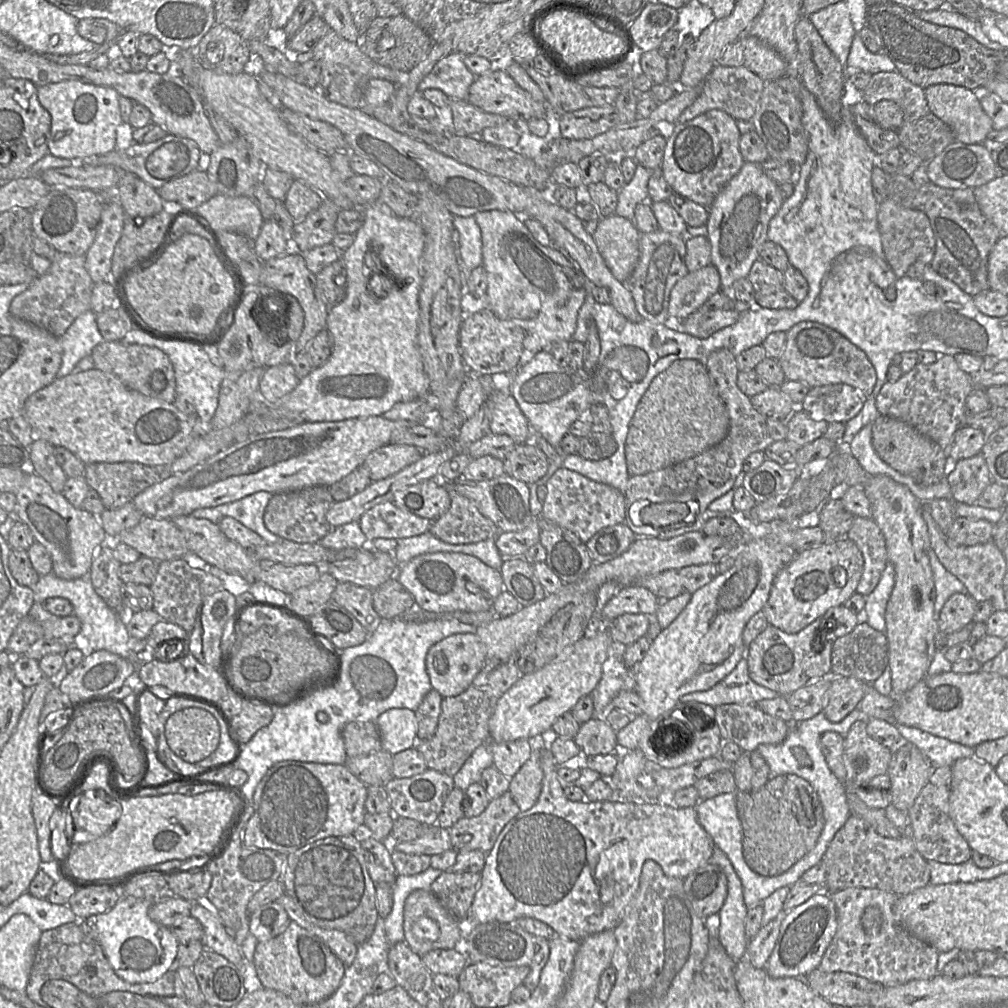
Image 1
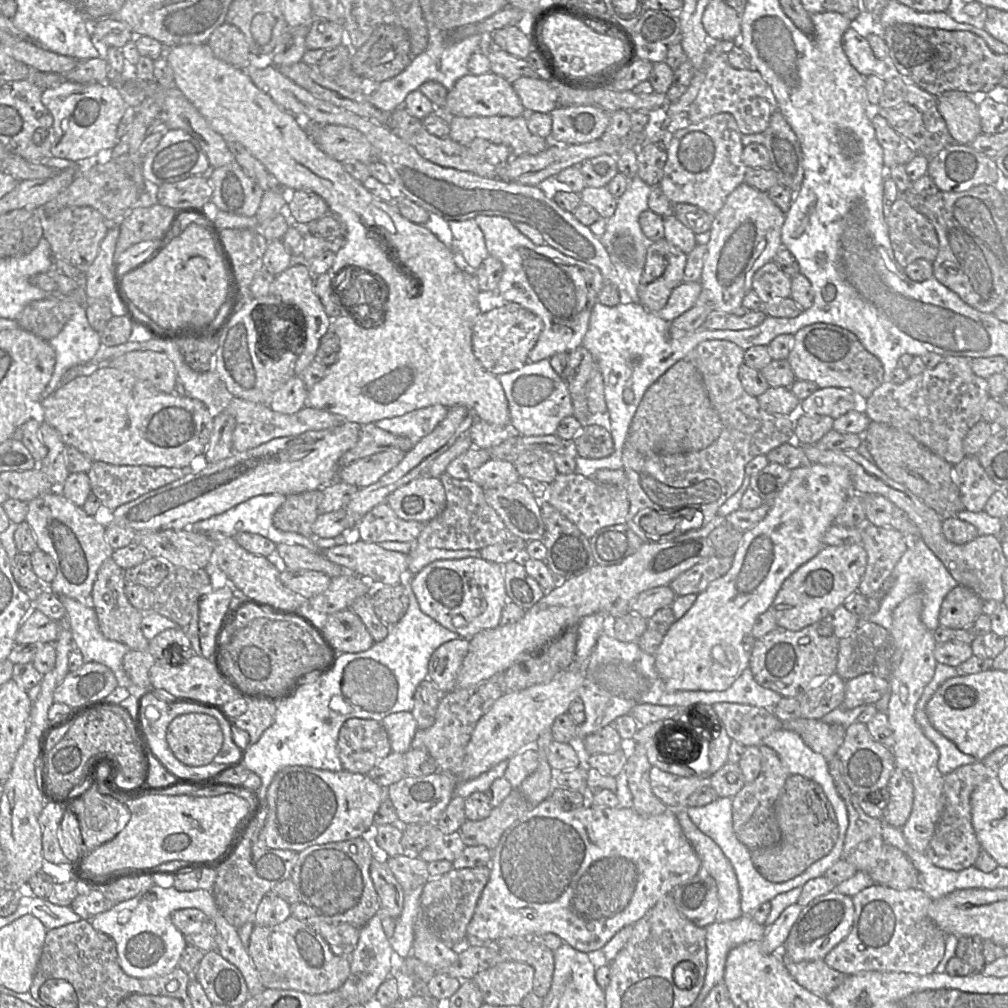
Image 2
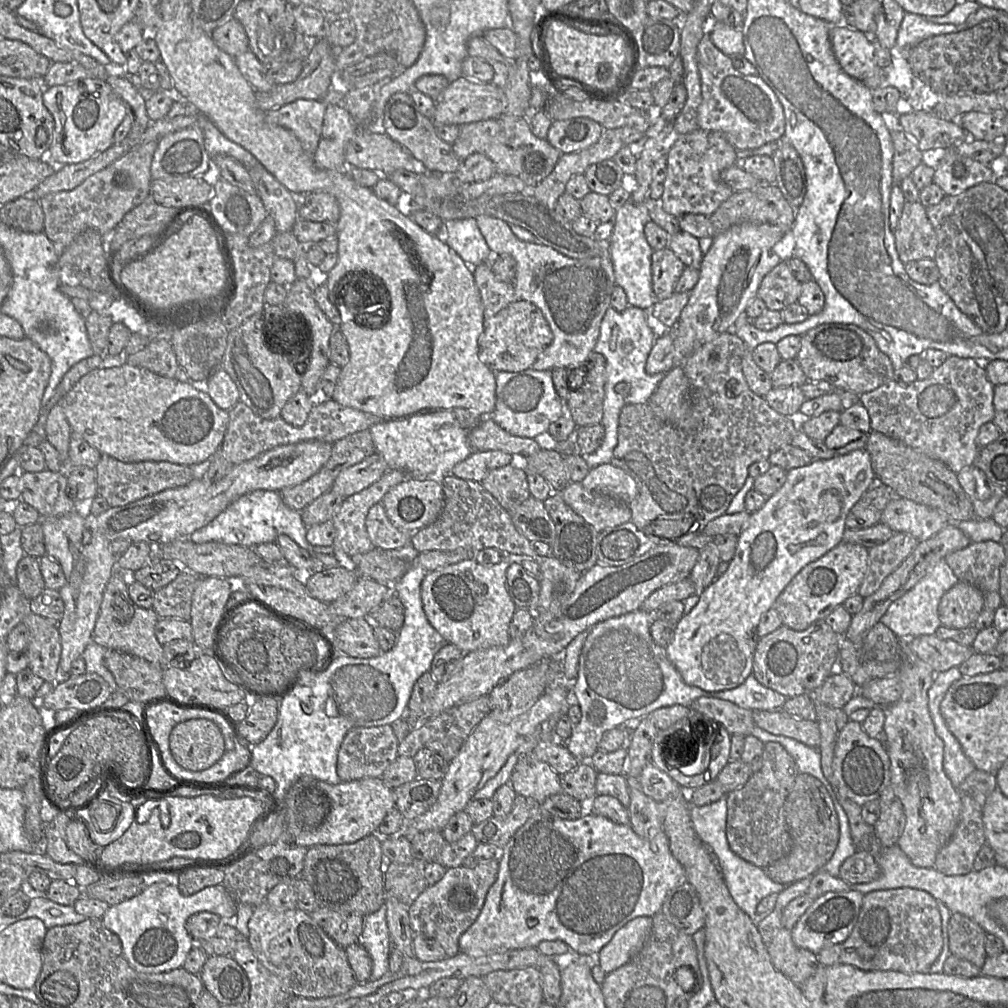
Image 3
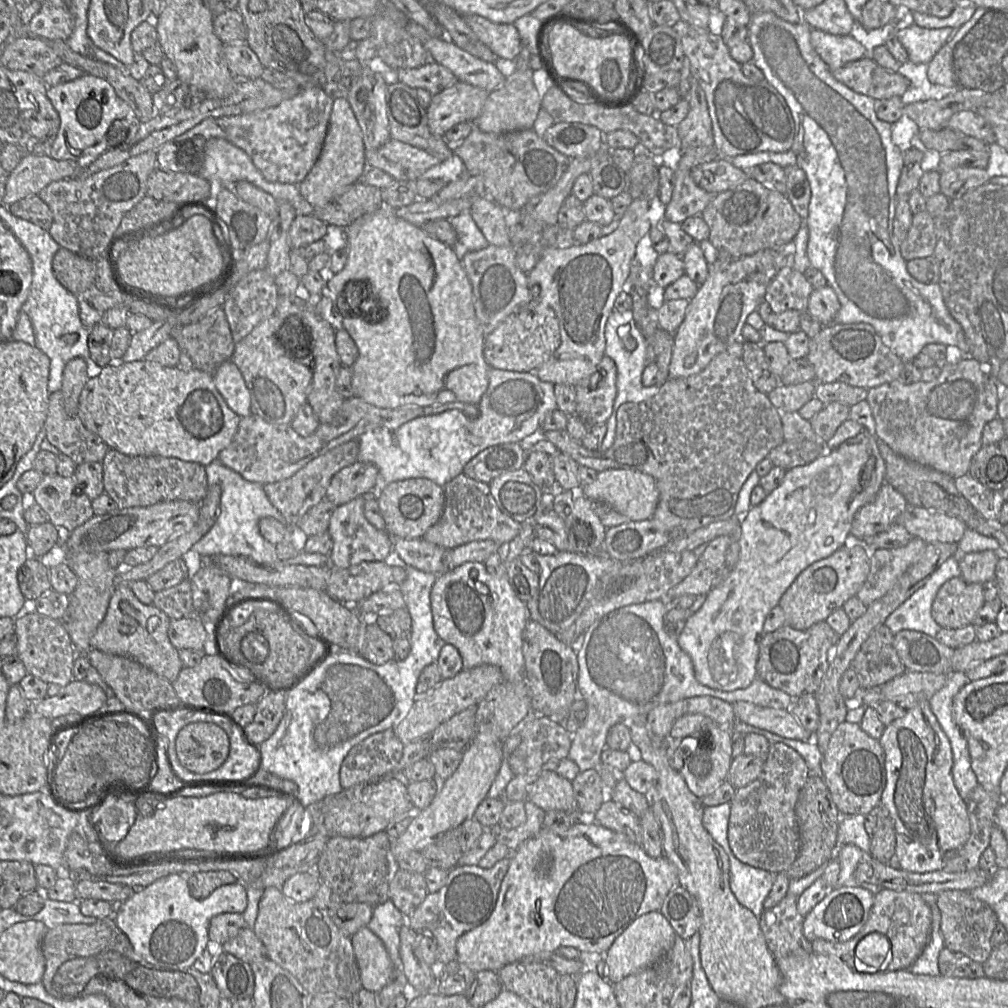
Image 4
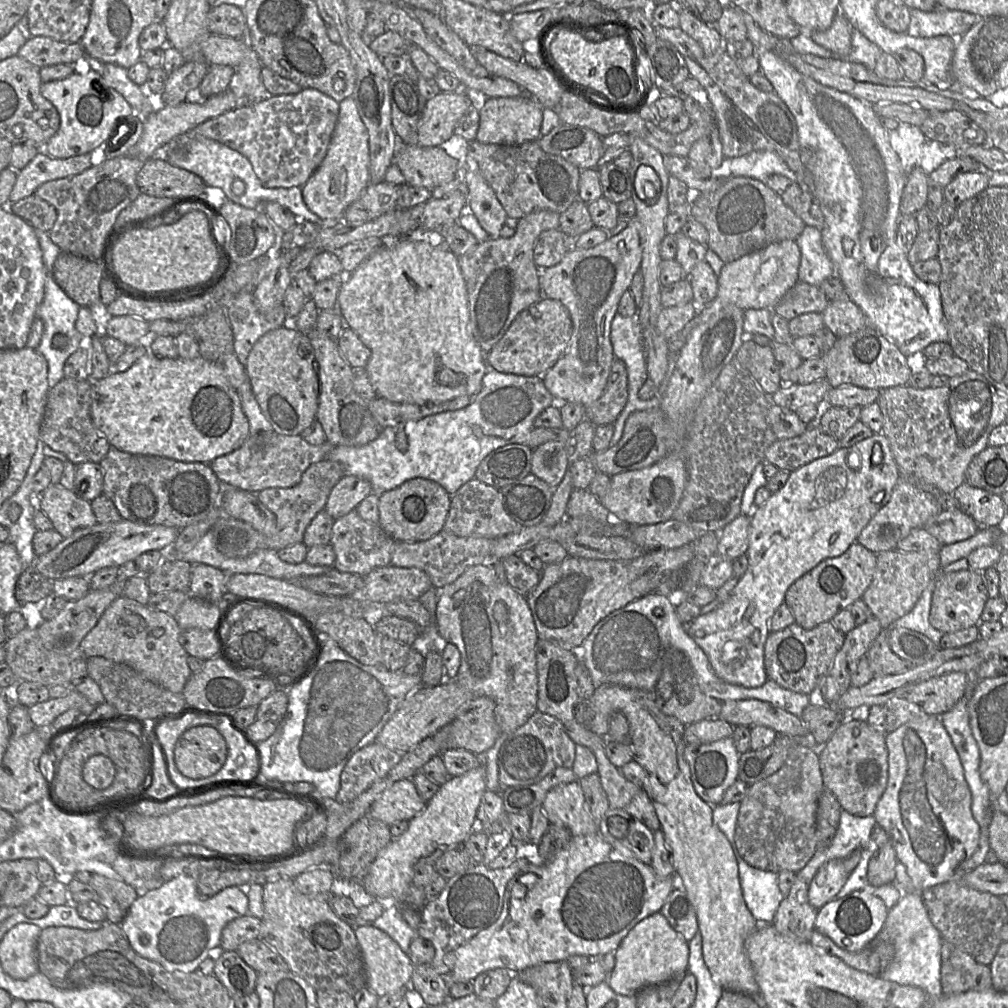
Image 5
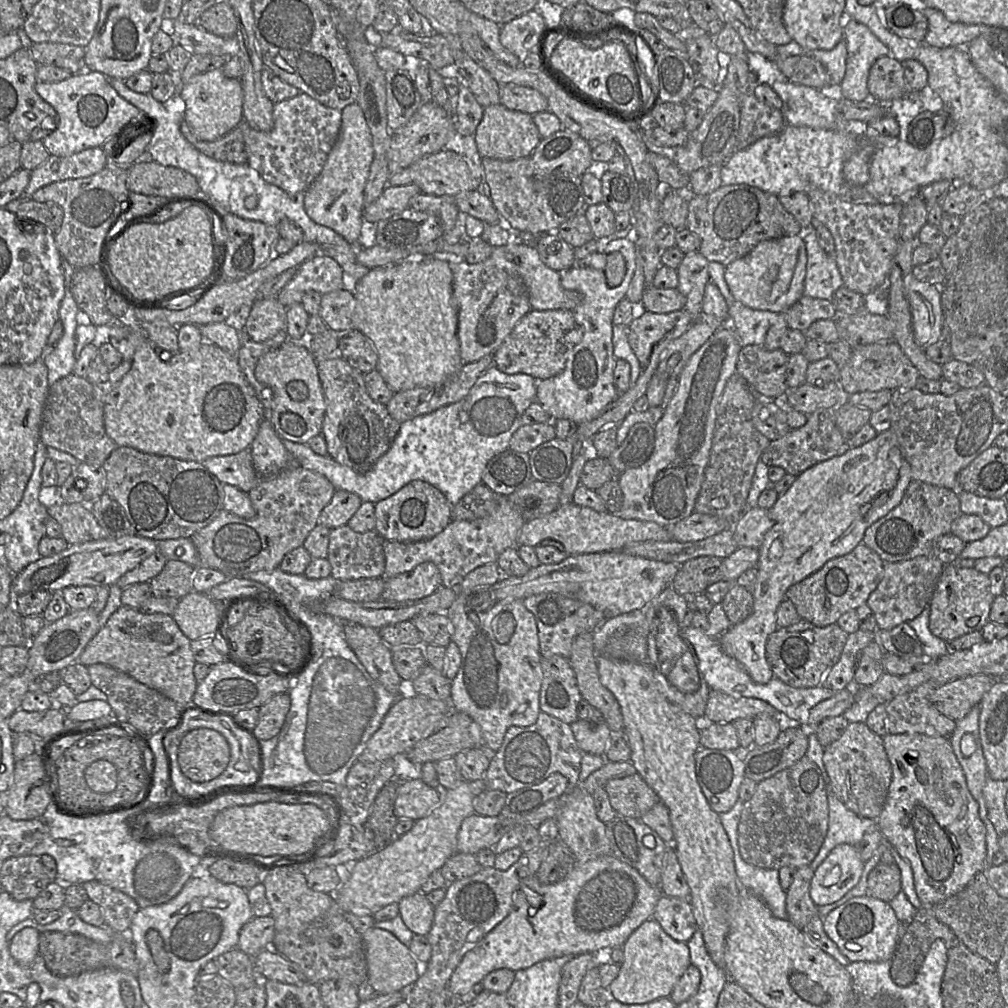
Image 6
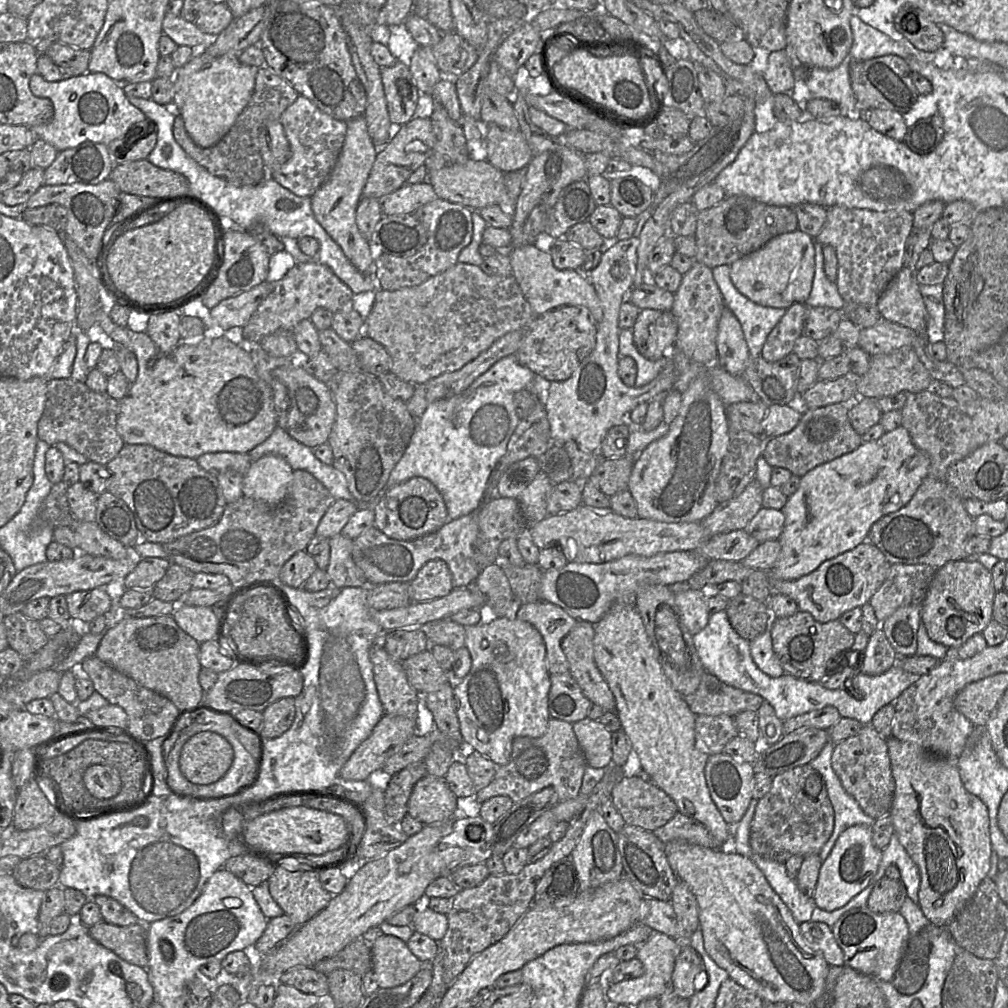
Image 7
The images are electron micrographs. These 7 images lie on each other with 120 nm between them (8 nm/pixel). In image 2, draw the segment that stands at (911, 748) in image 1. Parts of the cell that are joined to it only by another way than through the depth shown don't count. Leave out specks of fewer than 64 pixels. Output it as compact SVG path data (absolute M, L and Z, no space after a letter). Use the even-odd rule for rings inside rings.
M895 768L887 785L890 800L884 811L882 821L895 828L902 828L912 811L914 788L911 780Z

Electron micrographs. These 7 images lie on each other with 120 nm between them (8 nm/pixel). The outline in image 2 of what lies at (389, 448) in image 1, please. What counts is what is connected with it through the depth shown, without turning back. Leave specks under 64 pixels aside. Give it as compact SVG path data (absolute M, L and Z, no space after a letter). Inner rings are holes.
M386 451L358 459L339 469L337 480L365 488L376 483L384 474L397 466L404 454Z

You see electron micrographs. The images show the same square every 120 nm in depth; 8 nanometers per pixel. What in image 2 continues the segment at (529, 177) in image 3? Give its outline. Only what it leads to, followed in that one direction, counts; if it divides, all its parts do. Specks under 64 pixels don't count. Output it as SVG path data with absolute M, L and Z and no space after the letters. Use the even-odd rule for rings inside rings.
M527 116L519 117L453 117L449 137L468 146L475 139L485 139L509 147L512 154L537 155L549 147L549 138L533 135L527 126Z

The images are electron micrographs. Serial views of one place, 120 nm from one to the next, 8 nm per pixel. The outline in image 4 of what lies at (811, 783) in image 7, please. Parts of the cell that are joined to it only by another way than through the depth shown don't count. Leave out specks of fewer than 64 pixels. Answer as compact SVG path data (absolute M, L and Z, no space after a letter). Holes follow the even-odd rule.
M784 743L770 745L759 776L738 788L730 801L728 842L740 862L774 875L785 873L794 863L801 847L795 807L810 774L805 760L793 748Z

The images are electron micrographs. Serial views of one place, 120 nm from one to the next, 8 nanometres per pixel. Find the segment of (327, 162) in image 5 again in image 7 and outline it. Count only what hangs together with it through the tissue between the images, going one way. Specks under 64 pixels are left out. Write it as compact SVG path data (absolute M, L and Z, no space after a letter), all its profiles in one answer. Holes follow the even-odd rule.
M364 116L350 119L346 125L346 136L337 162L326 181L310 197L311 207L317 222L341 247L351 263L364 276L374 277L375 260L369 242L358 229L356 211L378 152L369 136Z

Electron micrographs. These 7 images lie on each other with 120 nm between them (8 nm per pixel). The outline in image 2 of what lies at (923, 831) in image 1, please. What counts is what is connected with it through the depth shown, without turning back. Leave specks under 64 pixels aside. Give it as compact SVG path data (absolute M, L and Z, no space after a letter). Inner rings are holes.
M976 761L944 775L944 809L924 853L935 866L953 871L974 866L982 847L972 824L971 796L979 784L995 774L995 770Z

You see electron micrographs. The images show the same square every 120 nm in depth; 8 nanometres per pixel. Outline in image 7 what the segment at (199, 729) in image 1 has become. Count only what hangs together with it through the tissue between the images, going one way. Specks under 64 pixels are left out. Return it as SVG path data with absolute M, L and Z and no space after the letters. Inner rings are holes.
M202 731L182 747L180 771L194 784L212 784L227 773L233 759L234 750L227 739L213 731Z

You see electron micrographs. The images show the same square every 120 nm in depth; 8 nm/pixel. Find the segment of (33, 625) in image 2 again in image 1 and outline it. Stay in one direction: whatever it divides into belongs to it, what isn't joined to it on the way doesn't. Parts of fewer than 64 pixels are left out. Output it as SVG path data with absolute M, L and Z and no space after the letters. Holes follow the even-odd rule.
M40 602L32 605L28 616L41 624L43 638L74 639L81 630L81 622L76 616L55 616L45 610Z

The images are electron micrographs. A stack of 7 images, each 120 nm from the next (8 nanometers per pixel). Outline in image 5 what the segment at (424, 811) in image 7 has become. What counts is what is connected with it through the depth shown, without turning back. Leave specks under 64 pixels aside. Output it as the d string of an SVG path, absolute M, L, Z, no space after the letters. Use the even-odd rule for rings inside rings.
M402 779L386 789L371 805L371 815L388 824L411 820L427 805L419 795L412 779Z

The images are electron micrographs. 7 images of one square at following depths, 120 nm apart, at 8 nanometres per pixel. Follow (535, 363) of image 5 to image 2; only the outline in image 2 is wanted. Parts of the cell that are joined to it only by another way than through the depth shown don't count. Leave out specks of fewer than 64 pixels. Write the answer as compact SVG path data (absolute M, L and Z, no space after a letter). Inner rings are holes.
M501 302L476 319L472 332L472 350L486 371L499 376L521 368L528 361L528 354L542 330L543 322L537 315L519 304Z

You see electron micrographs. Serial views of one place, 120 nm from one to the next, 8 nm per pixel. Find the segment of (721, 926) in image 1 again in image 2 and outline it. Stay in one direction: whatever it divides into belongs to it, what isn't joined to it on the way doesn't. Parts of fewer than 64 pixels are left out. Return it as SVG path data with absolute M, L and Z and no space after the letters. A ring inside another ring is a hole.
M686 808L672 810L683 834L693 847L702 871L709 874L717 885L719 908L718 921L730 921L743 913L740 905L740 891L735 871L720 847L707 835L702 833L689 818Z

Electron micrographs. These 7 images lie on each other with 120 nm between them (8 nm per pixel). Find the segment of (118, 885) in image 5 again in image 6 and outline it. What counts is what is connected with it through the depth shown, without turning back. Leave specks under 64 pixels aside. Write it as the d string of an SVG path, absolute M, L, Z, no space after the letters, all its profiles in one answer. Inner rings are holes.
M96 880L83 884L88 899L96 903L103 913L104 927L114 934L127 934L139 906L127 894Z

